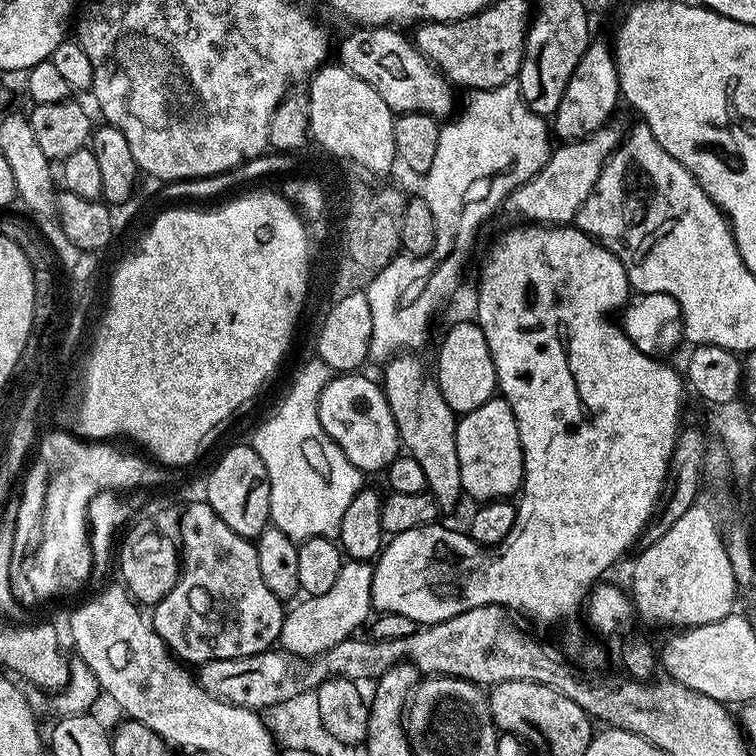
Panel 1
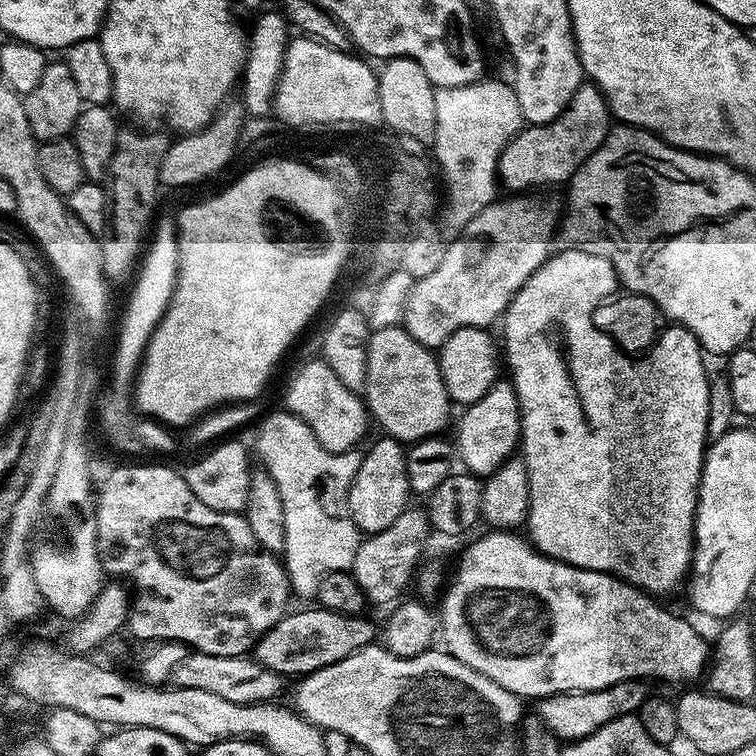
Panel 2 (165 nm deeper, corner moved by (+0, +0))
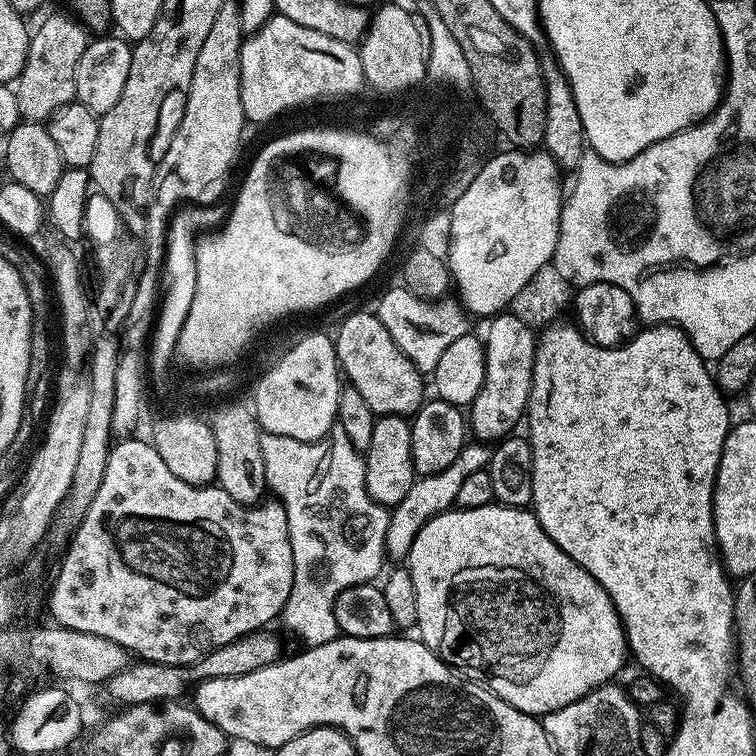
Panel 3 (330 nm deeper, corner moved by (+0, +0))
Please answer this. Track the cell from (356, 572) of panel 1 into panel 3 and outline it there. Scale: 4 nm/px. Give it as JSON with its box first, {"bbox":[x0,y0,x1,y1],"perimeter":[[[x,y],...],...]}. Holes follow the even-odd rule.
{"bbox":[384,442,492,562],"perimeter":[[[468,442],[458,454],[458,458],[454,458],[454,462],[450,462],[450,466],[446,466],[446,470],[438,470],[438,474],[417,478],[410,486],[410,491],[406,493],[406,498],[402,498],[402,502],[398,502],[396,507],[391,509],[388,517],[388,529],[386,530],[386,542],[384,543],[385,553],[391,559],[393,556],[396,562],[403,561],[408,555],[418,530],[426,522],[430,522],[430,518],[440,512],[447,512],[449,508],[453,507],[458,498],[458,489],[462,487],[462,482],[466,482],[466,477],[469,474],[485,471],[491,457],[492,448],[487,443]]]}

